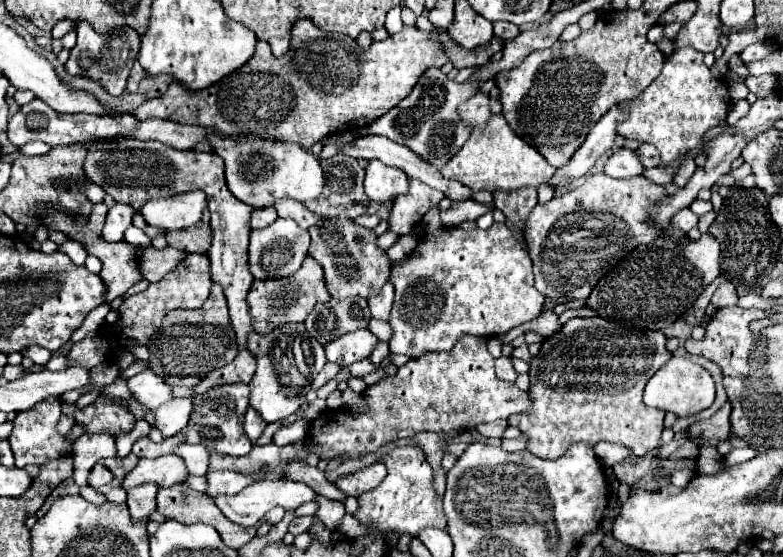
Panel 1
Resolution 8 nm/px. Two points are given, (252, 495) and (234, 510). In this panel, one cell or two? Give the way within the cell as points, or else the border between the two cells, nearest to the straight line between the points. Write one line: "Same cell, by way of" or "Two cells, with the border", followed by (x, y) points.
Same cell, by way of (243, 500)

